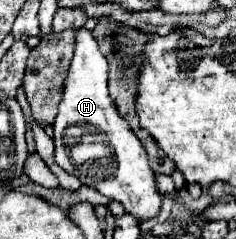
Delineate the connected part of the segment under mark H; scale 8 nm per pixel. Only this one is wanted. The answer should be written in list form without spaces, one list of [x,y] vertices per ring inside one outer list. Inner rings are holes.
[[[75,30],[75,56],[65,80],[63,100],[59,104],[59,114],[53,124],[55,130],[55,162],[69,174],[75,174],[85,186],[95,188],[103,196],[123,204],[135,220],[157,218],[163,202],[163,194],[157,188],[155,174],[149,168],[147,152],[141,146],[135,132],[119,116],[115,100],[107,90],[107,60],[101,54],[95,38],[89,30]],[[81,144],[103,144],[109,148],[109,160],[73,160],[71,152]]]

